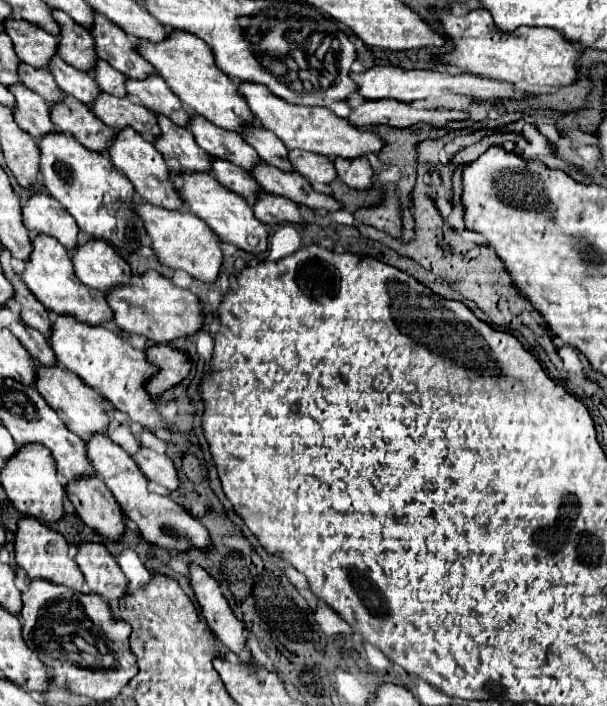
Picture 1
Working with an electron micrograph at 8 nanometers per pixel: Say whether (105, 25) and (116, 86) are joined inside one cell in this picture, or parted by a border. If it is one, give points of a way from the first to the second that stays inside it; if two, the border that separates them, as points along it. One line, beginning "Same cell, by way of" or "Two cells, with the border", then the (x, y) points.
Two cells, with the border (99, 60), (107, 61), (112, 67), (114, 67), (114, 69), (121, 71), (127, 77), (127, 79)

